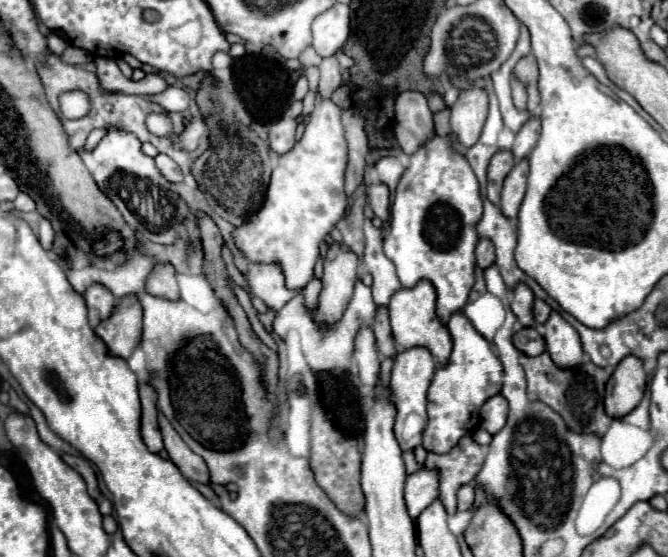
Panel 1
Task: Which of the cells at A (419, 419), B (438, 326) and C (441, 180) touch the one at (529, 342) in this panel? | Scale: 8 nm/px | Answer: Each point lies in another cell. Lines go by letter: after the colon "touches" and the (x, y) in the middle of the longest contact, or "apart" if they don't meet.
A: apart
B: apart
C: apart

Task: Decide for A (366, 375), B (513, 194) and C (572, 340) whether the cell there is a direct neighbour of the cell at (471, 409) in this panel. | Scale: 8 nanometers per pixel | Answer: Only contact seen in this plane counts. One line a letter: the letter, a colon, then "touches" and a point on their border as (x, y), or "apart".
A: apart
B: apart
C: apart

